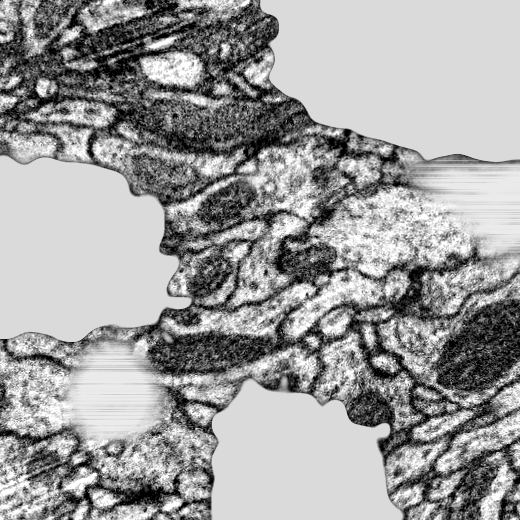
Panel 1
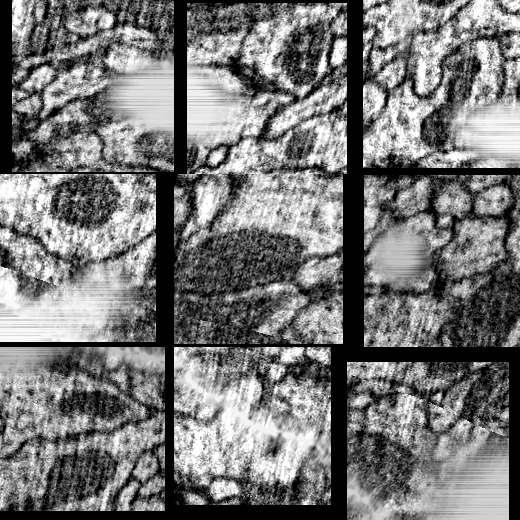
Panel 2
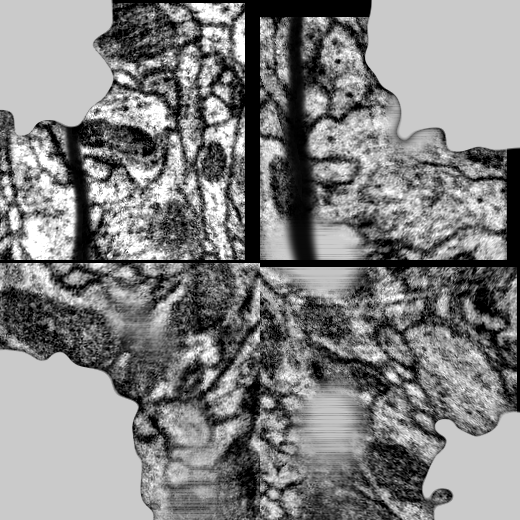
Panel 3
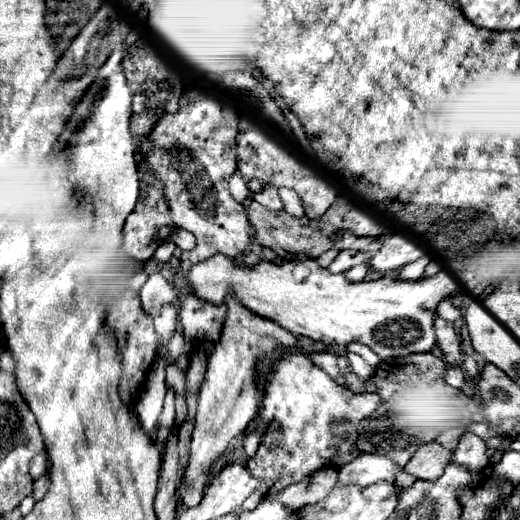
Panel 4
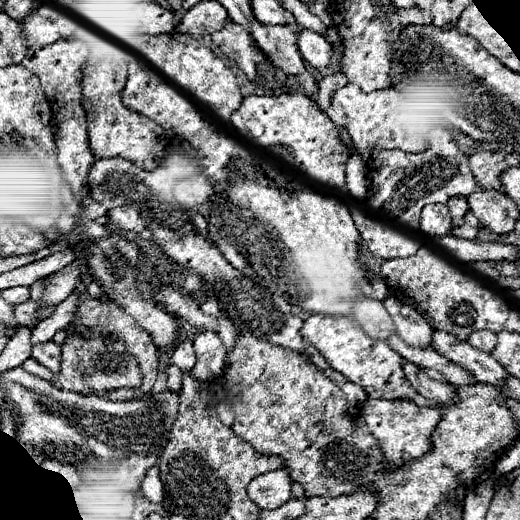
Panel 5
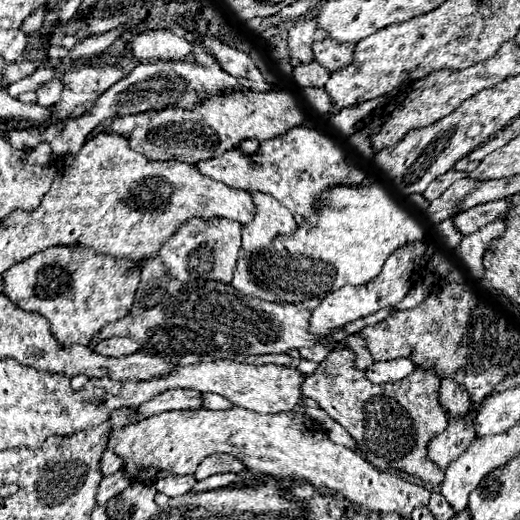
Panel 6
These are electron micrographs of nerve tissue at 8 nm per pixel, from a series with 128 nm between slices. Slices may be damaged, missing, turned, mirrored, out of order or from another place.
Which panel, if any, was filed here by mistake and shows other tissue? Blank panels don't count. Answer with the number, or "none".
4

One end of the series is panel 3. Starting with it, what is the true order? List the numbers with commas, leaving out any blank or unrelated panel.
3, 5, 2, 6, 1

